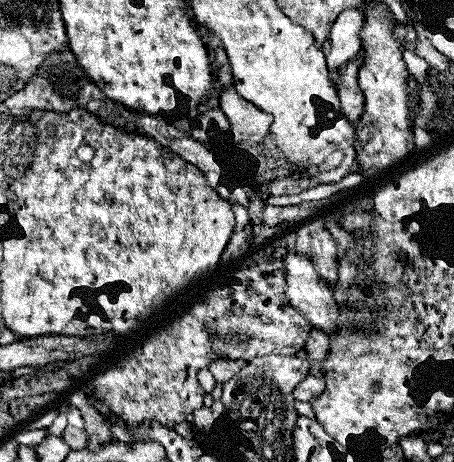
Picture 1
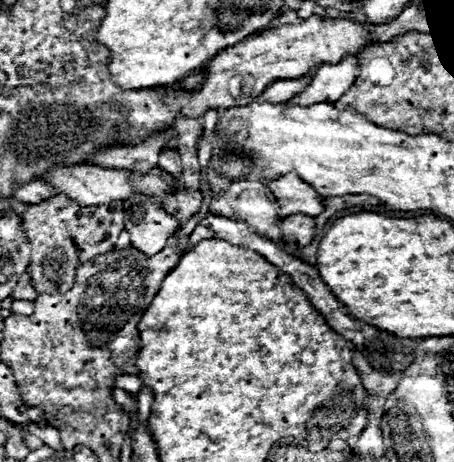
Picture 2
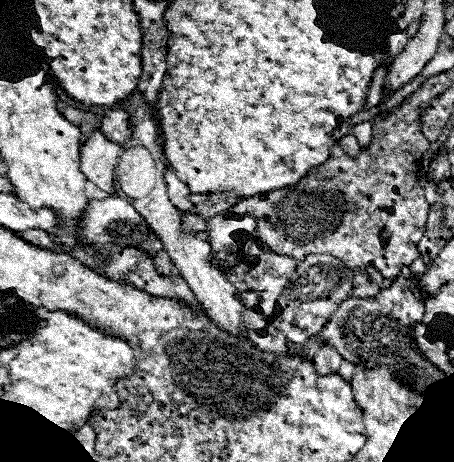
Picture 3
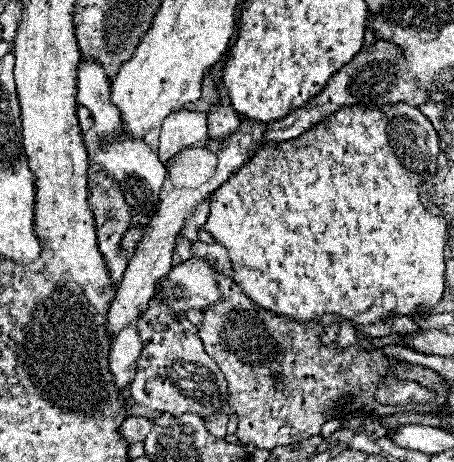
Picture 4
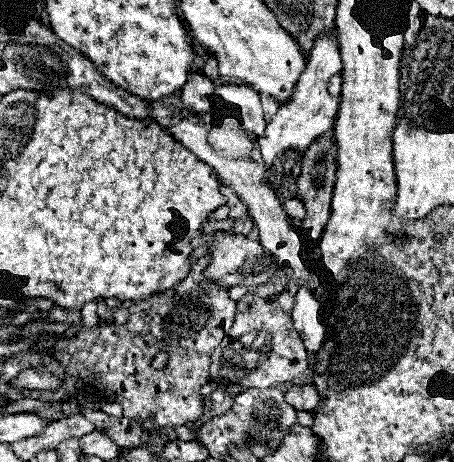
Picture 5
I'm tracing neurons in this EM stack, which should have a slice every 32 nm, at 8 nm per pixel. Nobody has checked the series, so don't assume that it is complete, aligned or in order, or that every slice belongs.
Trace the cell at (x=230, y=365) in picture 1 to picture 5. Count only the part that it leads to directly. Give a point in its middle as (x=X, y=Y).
(x=222, y=402)

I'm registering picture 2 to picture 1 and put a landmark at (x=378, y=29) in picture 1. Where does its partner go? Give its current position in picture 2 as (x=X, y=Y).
(x=332, y=40)

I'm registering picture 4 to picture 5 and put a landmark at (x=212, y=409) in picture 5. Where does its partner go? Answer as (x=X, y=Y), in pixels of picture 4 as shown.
(x=230, y=433)

